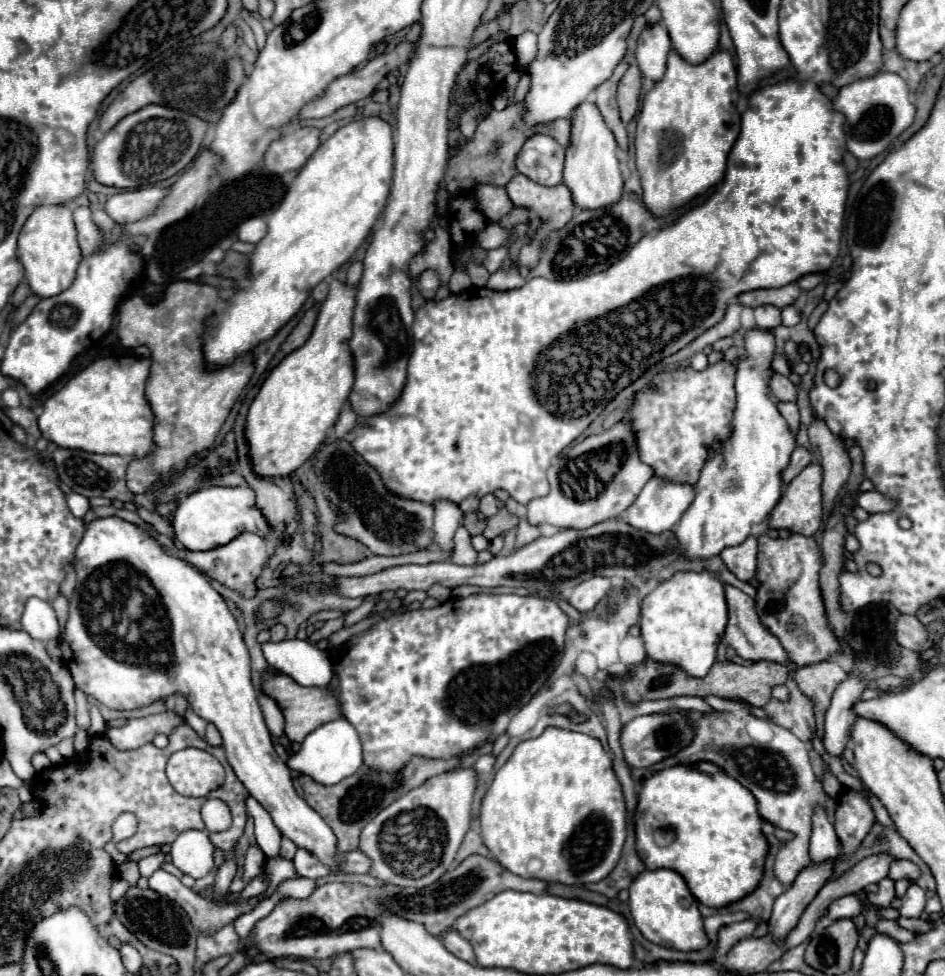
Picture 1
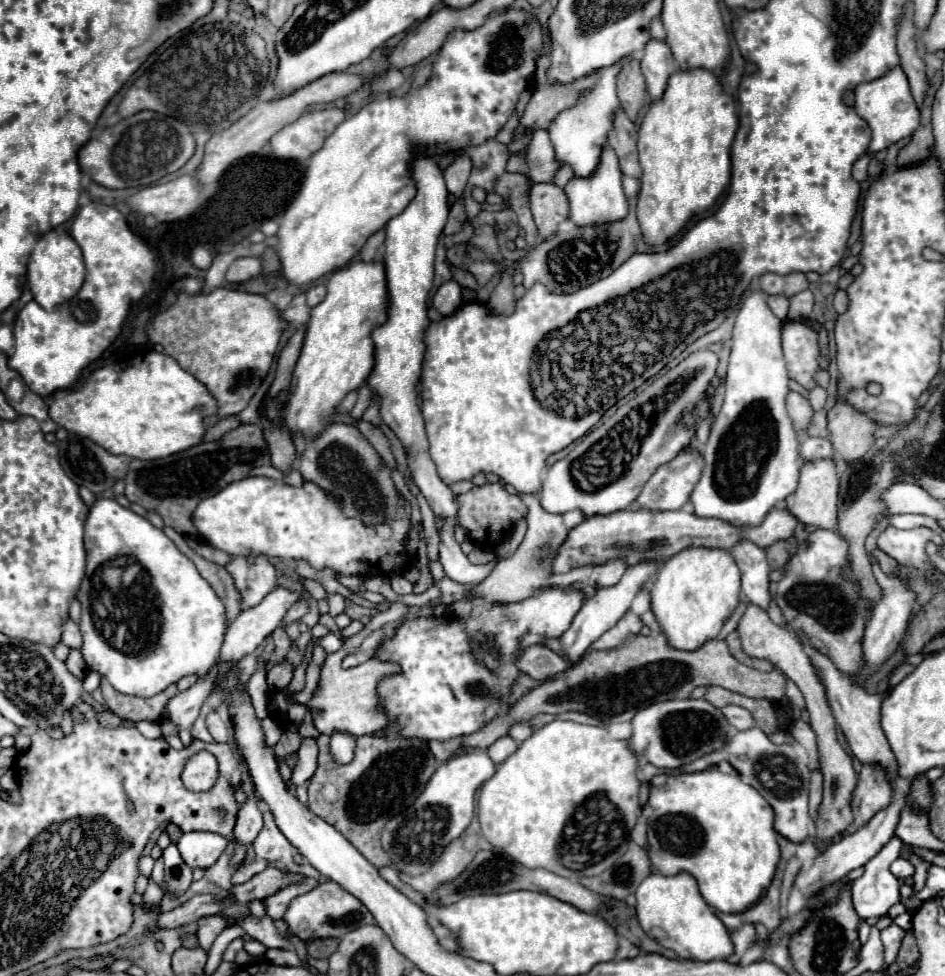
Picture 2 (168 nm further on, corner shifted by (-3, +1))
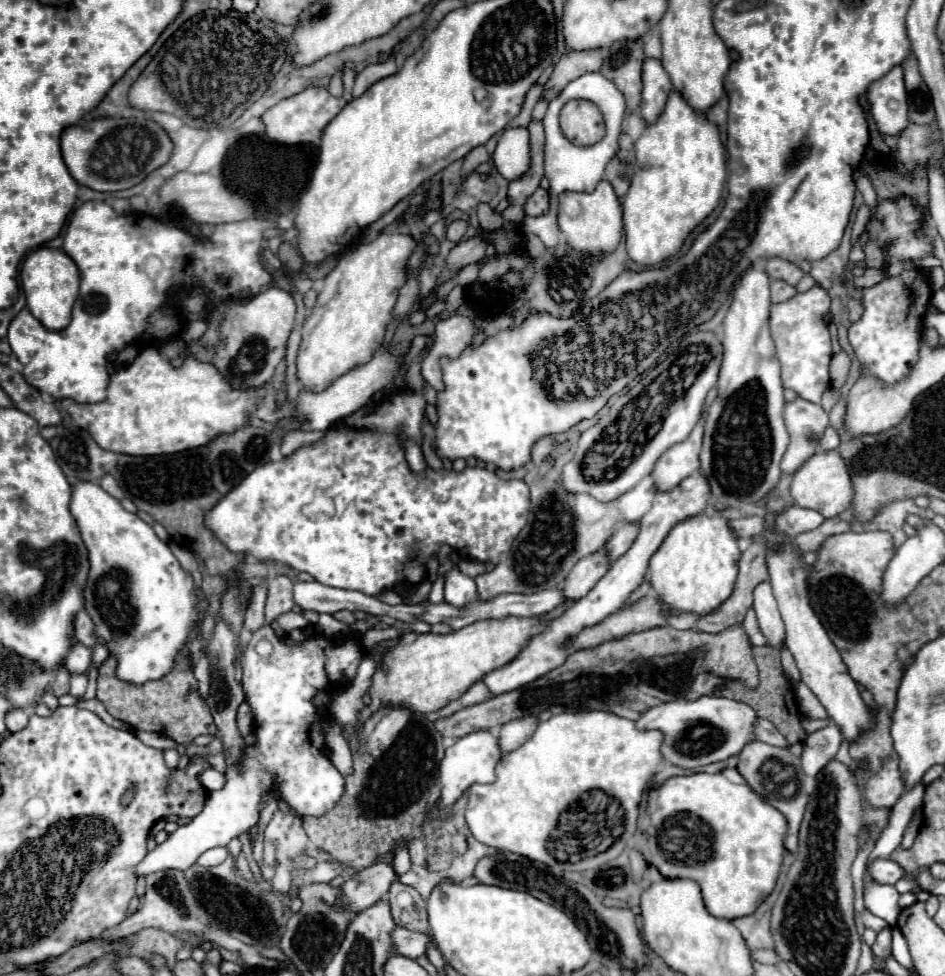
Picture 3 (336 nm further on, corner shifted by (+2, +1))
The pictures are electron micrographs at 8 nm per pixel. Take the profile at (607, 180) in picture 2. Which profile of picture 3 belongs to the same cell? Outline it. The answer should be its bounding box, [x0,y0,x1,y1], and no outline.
[558,181,622,259]

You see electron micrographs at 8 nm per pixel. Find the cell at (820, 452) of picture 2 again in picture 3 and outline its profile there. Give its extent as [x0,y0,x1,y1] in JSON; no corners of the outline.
[820,427,840,451]

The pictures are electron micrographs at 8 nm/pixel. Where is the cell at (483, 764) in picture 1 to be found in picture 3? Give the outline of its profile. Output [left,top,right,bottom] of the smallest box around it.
[498,715,540,753]

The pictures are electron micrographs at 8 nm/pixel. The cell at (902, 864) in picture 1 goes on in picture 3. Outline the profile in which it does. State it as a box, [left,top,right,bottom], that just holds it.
[868,859,904,883]

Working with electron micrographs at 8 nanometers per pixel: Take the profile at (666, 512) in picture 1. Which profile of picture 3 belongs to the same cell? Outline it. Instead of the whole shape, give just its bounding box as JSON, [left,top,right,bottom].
[652,419,704,491]

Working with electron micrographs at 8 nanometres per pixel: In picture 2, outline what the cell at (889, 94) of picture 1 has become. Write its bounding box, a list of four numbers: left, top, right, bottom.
[855,67,919,153]

